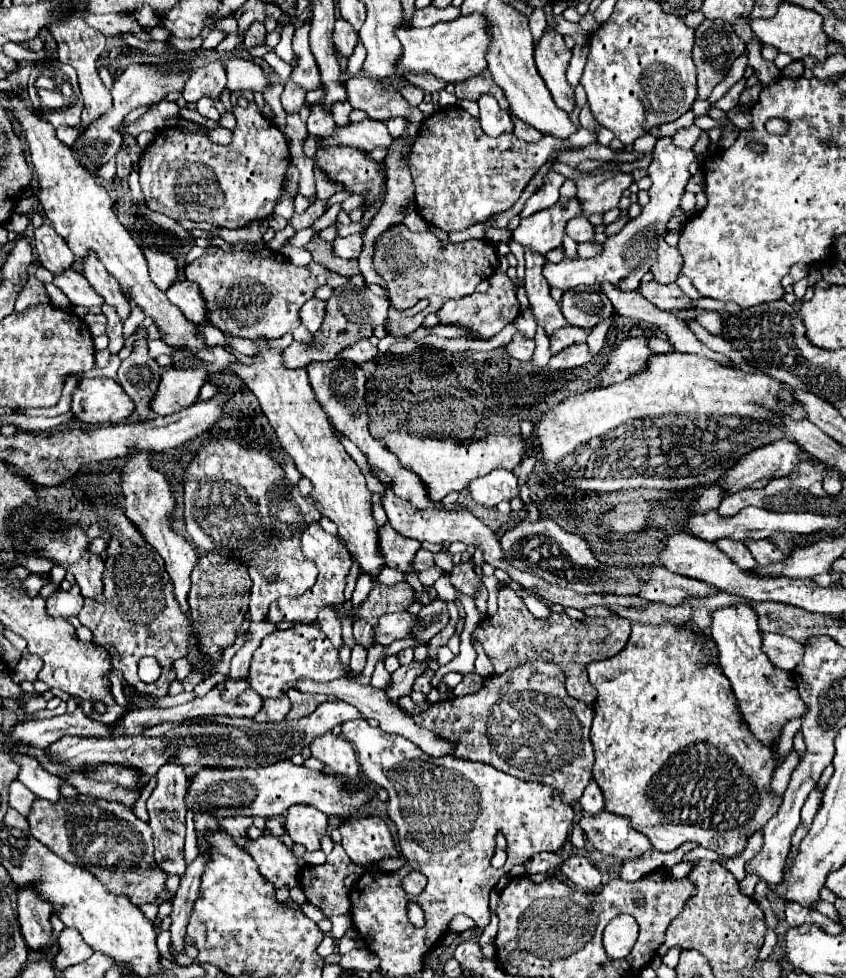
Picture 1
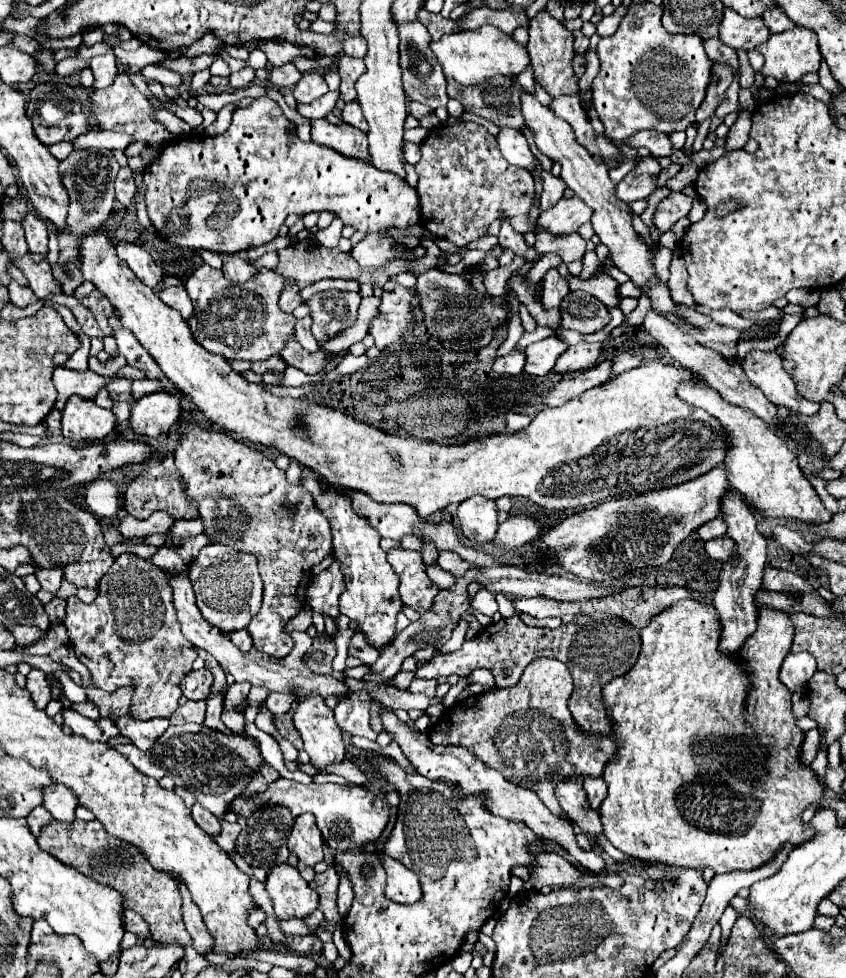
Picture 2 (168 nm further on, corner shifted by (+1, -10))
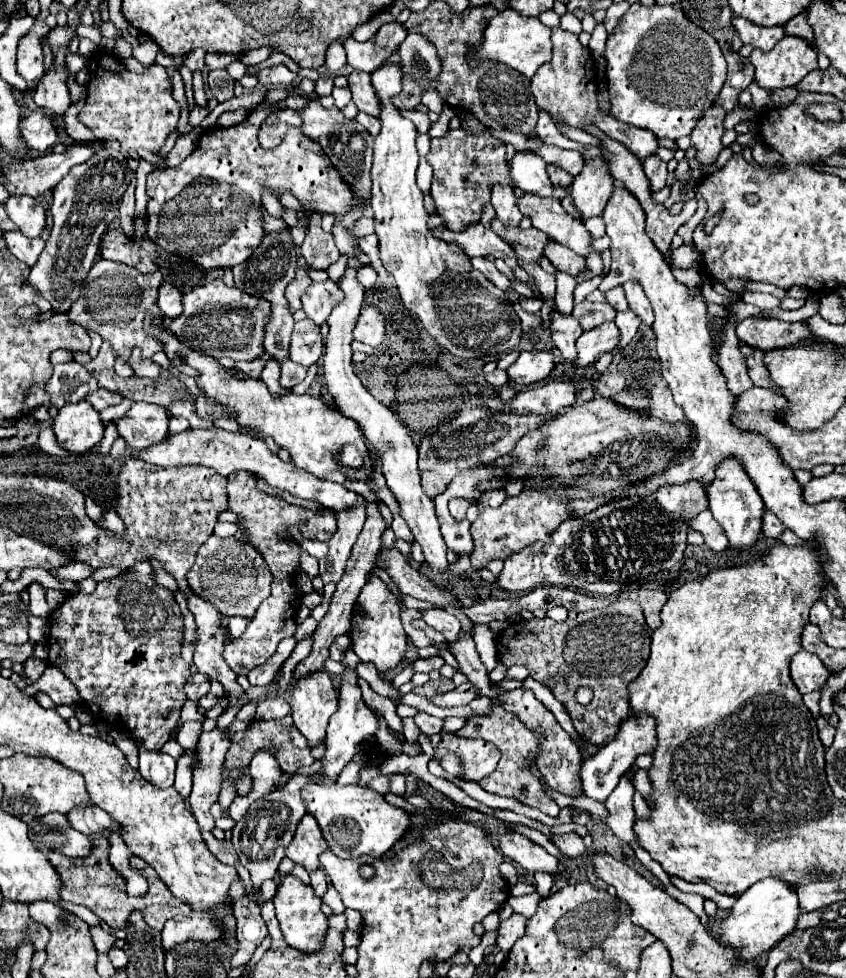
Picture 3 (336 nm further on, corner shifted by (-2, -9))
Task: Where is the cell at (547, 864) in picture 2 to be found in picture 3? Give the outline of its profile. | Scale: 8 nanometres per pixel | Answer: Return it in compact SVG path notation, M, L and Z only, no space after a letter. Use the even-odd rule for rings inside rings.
M506 833L500 837L500 851L510 861L518 863L522 869L536 873L544 871L554 875L558 871L558 859L552 857L544 847L534 843L532 839L520 835L520 833Z

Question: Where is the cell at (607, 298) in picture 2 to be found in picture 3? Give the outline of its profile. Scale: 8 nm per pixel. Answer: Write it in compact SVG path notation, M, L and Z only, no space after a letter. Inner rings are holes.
M548 243L544 255L552 261L552 265L554 265L556 269L566 271L566 273L570 273L572 277L580 275L580 273L586 271L586 267L588 267L586 261L584 261L580 255L576 255L572 249L568 249L568 247L560 245L560 243Z

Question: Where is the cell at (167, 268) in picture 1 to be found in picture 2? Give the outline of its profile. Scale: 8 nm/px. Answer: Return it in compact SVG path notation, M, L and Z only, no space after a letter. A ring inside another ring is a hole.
M113 240L113 246L117 250L117 256L121 256L121 260L131 268L131 272L147 286L155 288L161 282L161 274L163 270L153 262L151 254L131 242L125 240Z

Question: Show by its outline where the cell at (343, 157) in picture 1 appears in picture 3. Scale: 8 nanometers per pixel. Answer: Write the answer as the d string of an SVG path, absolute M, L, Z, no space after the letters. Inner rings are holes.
M258 105L248 113L248 117L232 127L216 127L210 131L204 131L196 149L176 167L168 169L156 169L148 175L146 181L146 195L148 195L148 207L146 207L146 233L148 237L166 249L168 253L180 255L184 259L192 259L194 263L206 267L206 269L228 269L234 265L244 263L252 251L262 243L266 231L262 227L262 189L268 187L272 195L278 195L278 191L286 189L290 191L300 205L306 211L318 211L328 213L334 217L344 217L348 211L360 205L362 197L356 195L344 179L340 179L340 173L336 167L332 167L332 161L328 155L324 155L322 147L308 139L300 127L292 125L288 127L286 137L276 149L264 149L260 147L258 133L268 119L268 115L280 111L278 105Z

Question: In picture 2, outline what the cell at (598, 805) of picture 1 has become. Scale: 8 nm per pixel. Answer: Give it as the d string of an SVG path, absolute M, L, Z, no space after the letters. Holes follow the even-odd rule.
M585 776L585 792L589 796L589 804L593 808L599 808L601 802L605 800L605 796L607 796L607 784L601 776L597 776L597 778Z

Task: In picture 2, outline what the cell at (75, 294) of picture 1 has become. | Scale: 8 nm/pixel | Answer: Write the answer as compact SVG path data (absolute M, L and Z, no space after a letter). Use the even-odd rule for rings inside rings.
M27 252L25 256L15 258L13 264L25 274L25 278L29 280L29 288L35 292L37 298L45 298L47 294L61 294L61 288L57 288L57 282L53 280L51 266L47 264L47 260L33 262L31 254Z

